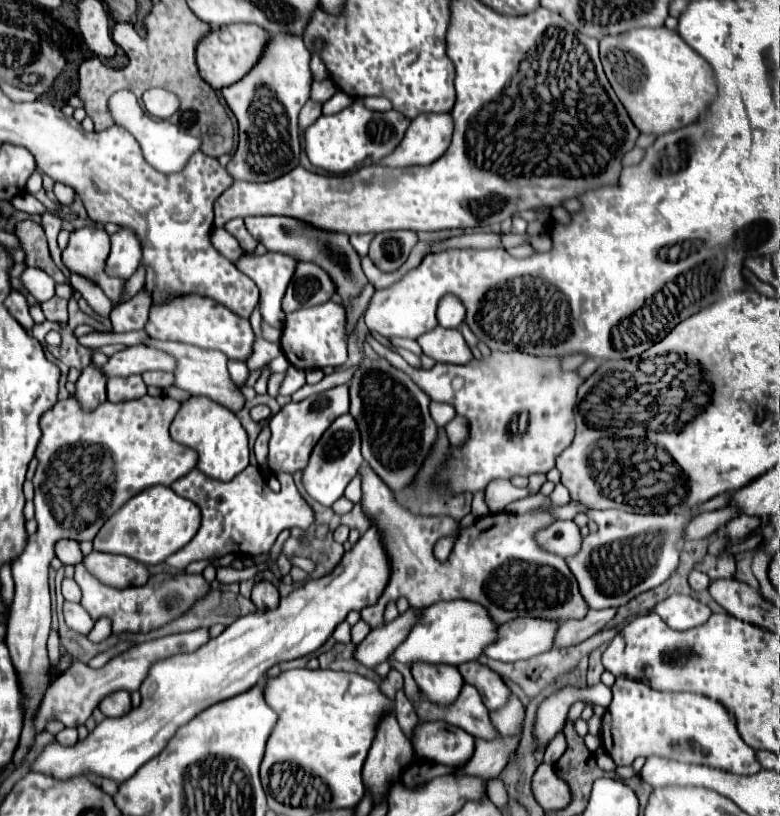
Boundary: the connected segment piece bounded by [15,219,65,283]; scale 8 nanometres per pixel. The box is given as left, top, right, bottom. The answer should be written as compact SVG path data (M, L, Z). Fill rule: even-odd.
M31 219L21 221L15 225L15 235L21 243L21 249L25 251L25 265L27 267L43 269L57 283L65 283L65 277L61 275L61 271L57 271L57 267L51 261L45 231L39 223L35 223Z

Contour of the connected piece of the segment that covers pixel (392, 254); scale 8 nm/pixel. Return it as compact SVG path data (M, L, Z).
M385 231L377 233L369 247L371 261L385 273L397 271L417 243L415 231Z

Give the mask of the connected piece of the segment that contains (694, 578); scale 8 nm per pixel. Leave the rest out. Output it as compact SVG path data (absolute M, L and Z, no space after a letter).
M691 571L691 575L689 575L689 585L691 585L693 591L705 591L705 589L709 587L709 583L711 583L711 579L709 579L705 573L701 573L701 571Z

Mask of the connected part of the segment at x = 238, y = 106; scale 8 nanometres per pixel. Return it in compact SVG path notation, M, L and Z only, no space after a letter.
M271 35L271 43L267 43L267 51L263 51L263 59L255 63L255 69L239 79L239 83L223 87L221 95L239 123L239 145L227 165L227 173L235 181L273 181L299 165L297 115L309 99L313 79L309 59L311 53L303 39L295 39L295 35Z

